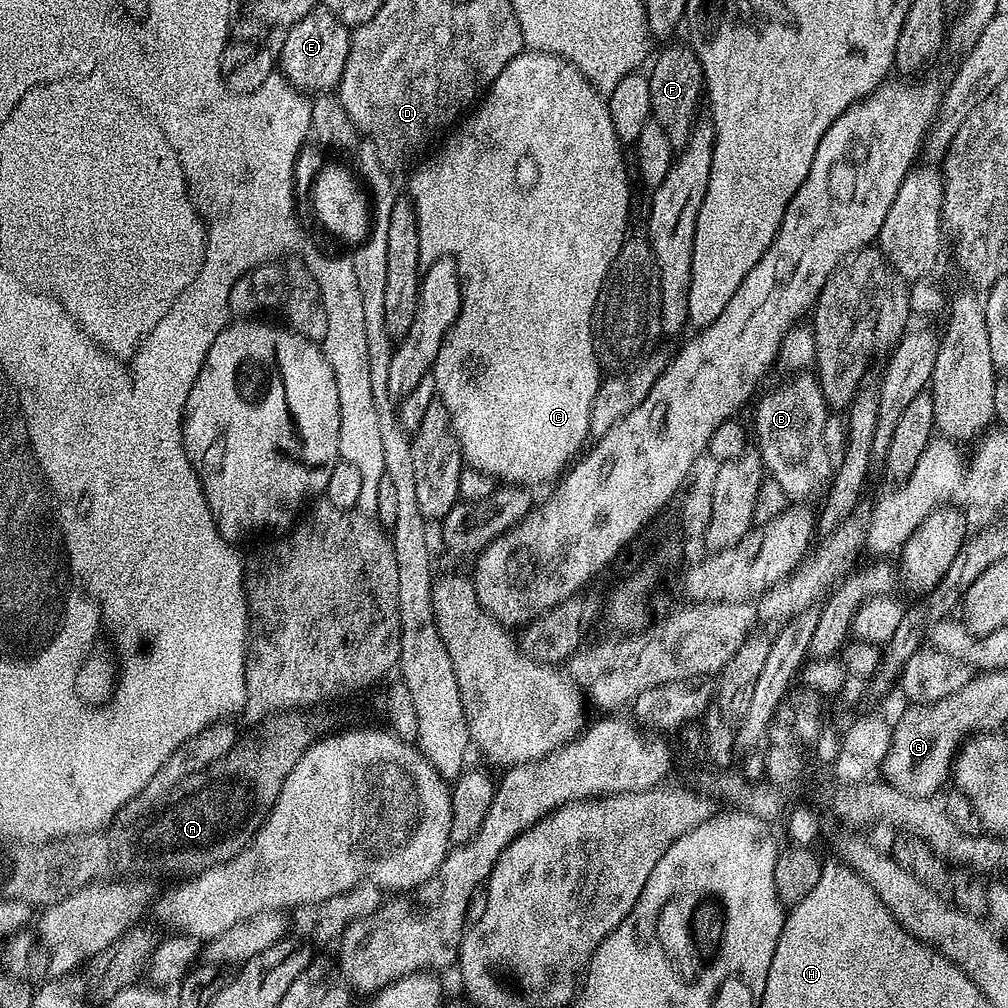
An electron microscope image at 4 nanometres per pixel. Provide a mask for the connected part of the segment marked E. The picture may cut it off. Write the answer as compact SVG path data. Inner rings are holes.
M315 8L302 22L298 22L293 28L283 33L284 41L278 48L278 68L281 73L295 87L305 94L328 94L339 85L342 78L342 70L346 70L346 58L350 54L350 42L352 33L349 25L343 24L328 8Z

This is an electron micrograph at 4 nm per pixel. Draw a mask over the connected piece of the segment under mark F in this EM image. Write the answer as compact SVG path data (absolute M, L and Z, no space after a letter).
M687 43L672 44L664 48L651 61L652 72L647 73L650 86L651 115L666 130L670 138L670 146L673 150L679 150L686 146L690 138L692 125L698 119L696 107L701 107L702 97L705 95L704 71L694 54L694 50Z

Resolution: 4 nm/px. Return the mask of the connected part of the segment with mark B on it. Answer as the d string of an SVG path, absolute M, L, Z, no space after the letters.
M804 372L793 376L796 377L772 389L759 400L754 412L754 432L758 440L756 450L769 477L778 482L789 499L804 500L817 491L818 494L829 483L834 466L830 462L831 453L823 445L828 407L819 383L813 375Z

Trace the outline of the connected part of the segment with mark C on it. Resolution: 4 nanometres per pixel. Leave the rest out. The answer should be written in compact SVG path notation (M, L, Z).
M531 50L519 52L510 62L506 62L502 74L498 74L498 78L489 84L482 99L463 117L456 130L413 174L408 184L412 191L410 199L416 211L421 253L433 252L432 256L436 258L452 257L460 275L460 313L449 326L447 336L438 350L434 365L436 391L446 410L450 410L460 452L467 467L482 470L482 474L492 476L504 484L544 484L547 480L555 481L581 455L590 440L590 410L594 406L594 394L598 394L602 379L602 369L600 361L596 359L592 337L592 313L596 311L596 299L600 296L602 282L630 232L628 172L624 169L624 156L620 153L622 143L616 137L608 101L596 91L596 87L569 60Z

